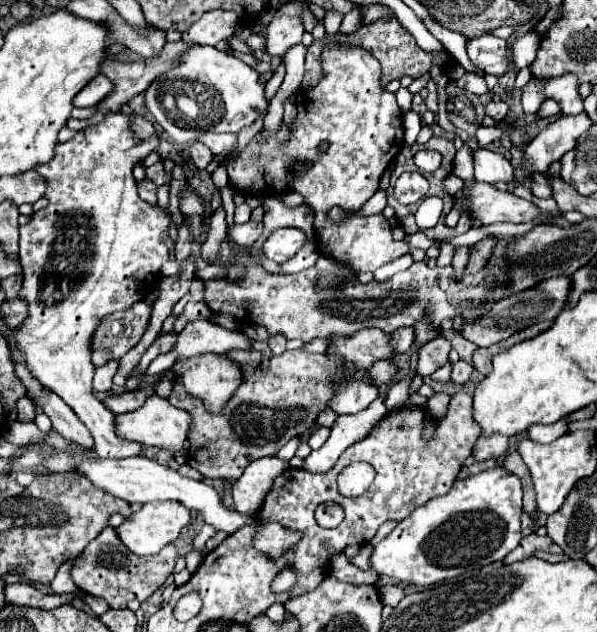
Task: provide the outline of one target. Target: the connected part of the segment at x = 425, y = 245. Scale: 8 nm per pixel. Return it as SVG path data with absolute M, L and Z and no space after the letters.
M418 231L411 235L406 235L404 241L409 246L422 249L424 251L433 245L433 240L427 238L427 236L422 231Z

